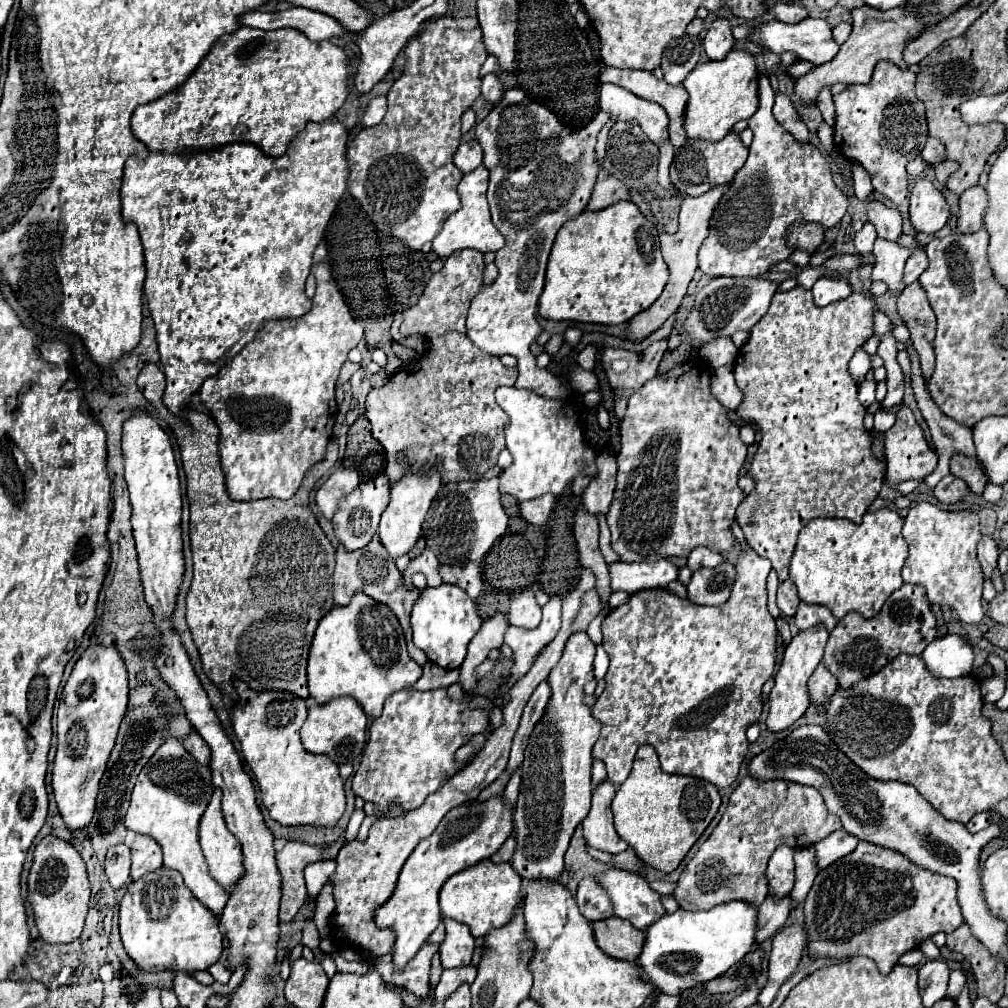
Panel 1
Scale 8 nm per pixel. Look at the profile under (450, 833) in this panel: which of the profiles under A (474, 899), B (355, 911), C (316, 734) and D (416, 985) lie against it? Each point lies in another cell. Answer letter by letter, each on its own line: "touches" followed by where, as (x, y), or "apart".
A: touches (450, 877)
B: touches (398, 876)
C: apart
D: touches (408, 960)

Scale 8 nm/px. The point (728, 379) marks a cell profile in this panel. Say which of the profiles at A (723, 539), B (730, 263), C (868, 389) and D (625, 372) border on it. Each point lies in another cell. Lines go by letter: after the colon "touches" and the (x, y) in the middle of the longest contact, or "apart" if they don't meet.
A: touches (714, 395)
B: apart
C: apart
D: apart

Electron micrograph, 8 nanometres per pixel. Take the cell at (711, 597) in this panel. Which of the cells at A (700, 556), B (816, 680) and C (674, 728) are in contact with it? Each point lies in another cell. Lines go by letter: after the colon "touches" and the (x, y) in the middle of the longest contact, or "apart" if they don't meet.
A: touches (708, 567)
B: apart
C: touches (725, 601)

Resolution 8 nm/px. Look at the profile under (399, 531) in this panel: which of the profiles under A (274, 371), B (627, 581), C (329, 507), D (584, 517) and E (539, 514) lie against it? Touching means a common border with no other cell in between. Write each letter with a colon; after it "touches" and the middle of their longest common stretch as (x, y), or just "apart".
A: apart
B: apart
C: apart
D: apart
E: apart

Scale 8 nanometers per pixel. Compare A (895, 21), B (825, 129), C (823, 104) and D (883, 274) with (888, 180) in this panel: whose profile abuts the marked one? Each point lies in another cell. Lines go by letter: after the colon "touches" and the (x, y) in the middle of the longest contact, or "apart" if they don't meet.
A: touches (873, 71)
B: touches (833, 139)
C: touches (834, 109)
D: apart

